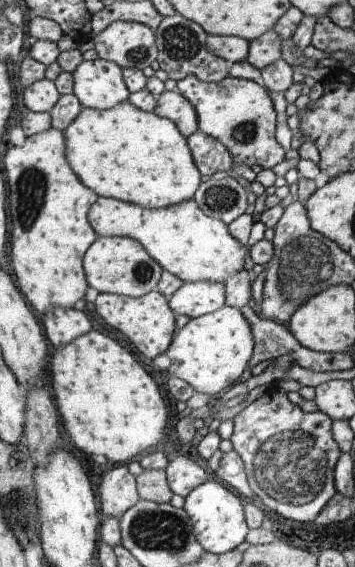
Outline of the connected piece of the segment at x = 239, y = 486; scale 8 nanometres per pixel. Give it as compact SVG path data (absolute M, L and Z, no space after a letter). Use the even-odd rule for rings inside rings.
M236 450L223 453L215 475L228 487L236 489L244 498L255 501L255 493L247 482L245 462Z

